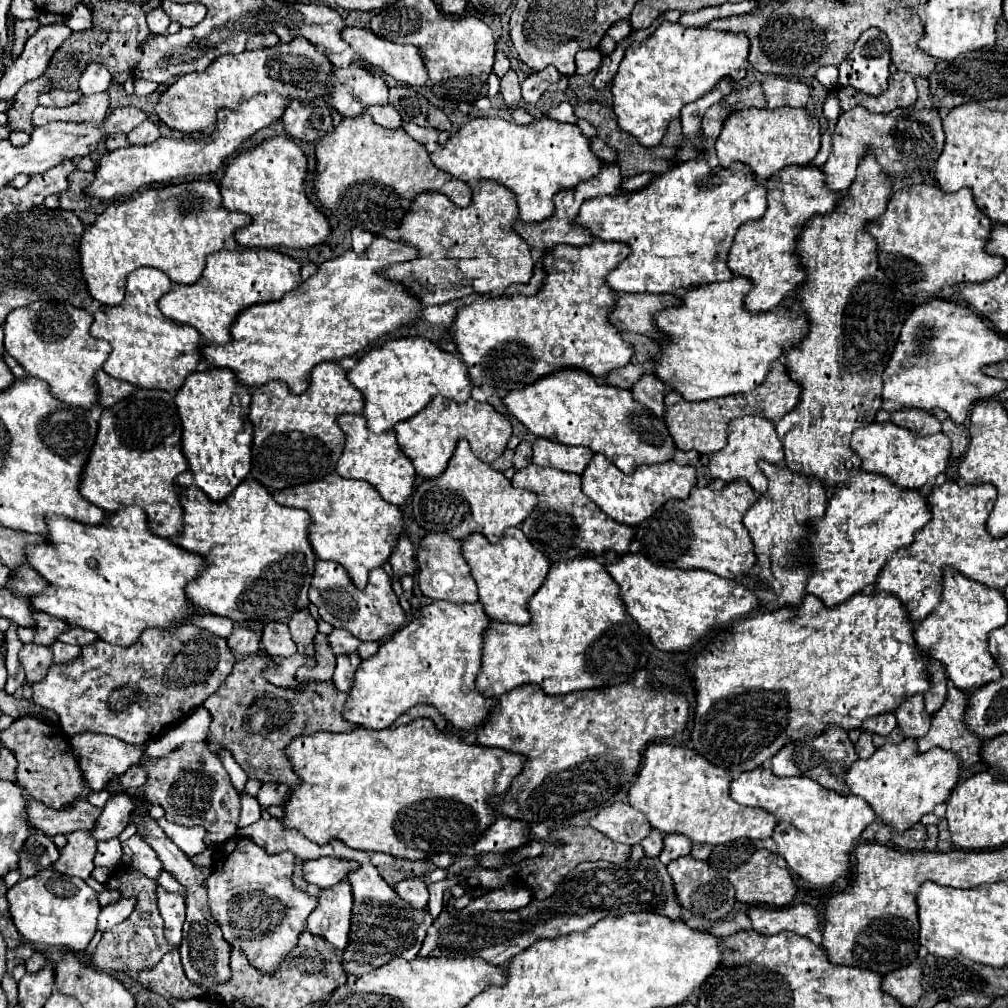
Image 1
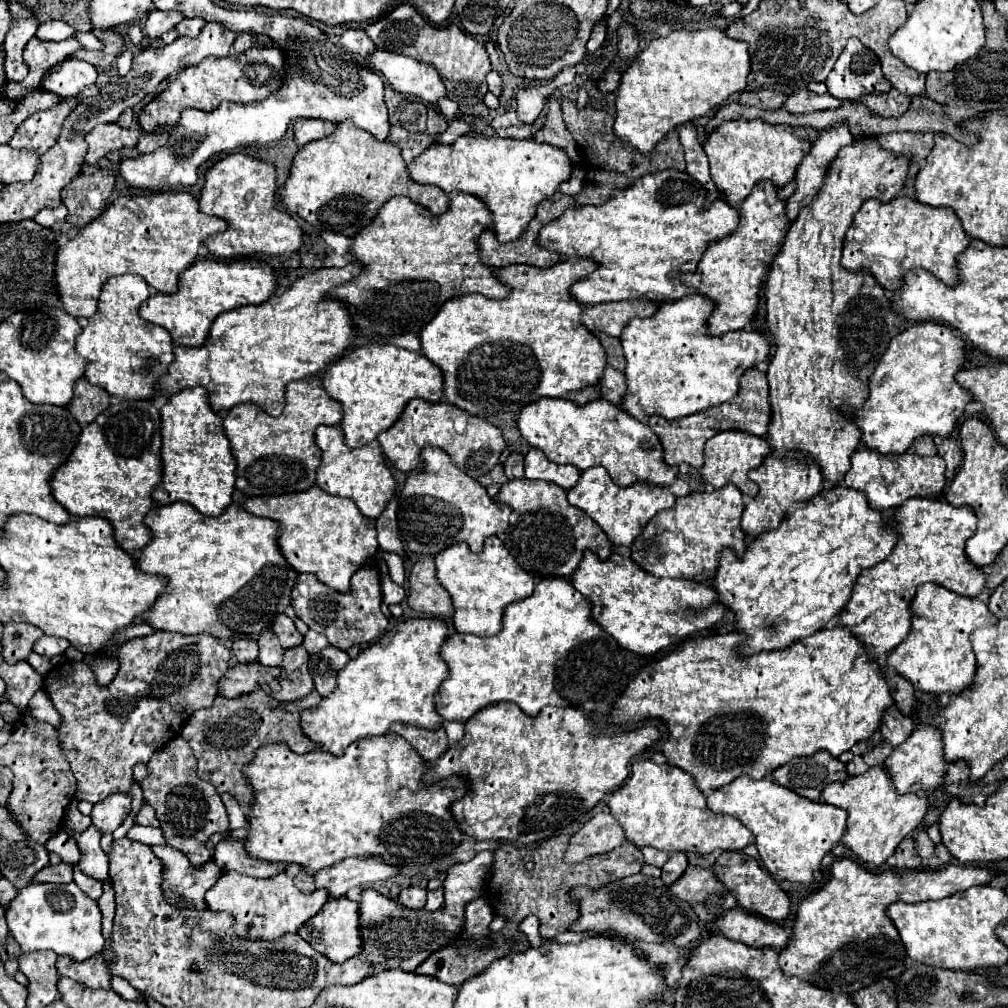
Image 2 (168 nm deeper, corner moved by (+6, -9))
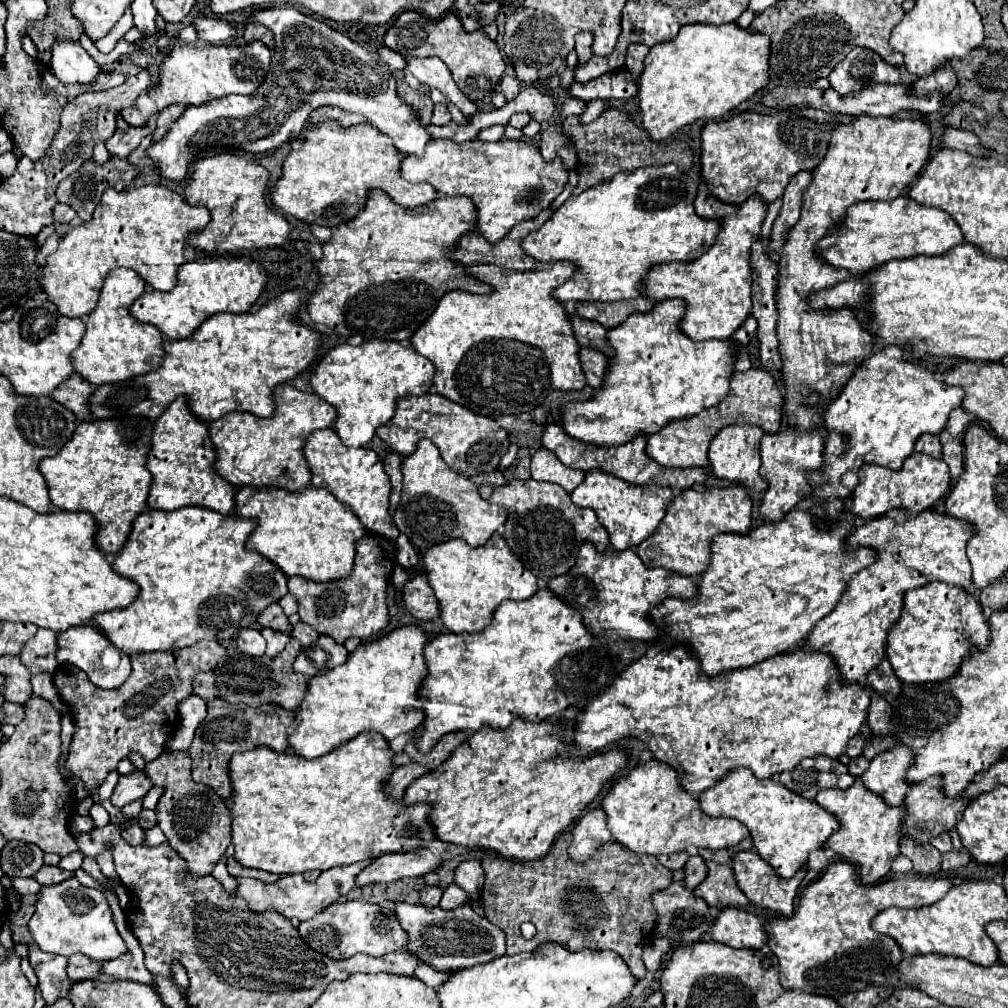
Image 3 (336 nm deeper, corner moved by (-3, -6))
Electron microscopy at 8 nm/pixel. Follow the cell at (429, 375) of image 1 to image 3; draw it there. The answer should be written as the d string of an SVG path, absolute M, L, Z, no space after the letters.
M368 340L360 346L336 346L316 366L310 384L314 392L336 406L336 432L344 446L366 446L382 424L388 424L396 412L398 398L412 394L424 396L432 390L434 364L420 356L412 346L388 340Z

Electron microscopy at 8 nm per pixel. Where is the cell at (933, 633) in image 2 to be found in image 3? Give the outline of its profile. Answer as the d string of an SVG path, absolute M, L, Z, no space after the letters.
M930 582L904 596L904 612L888 634L886 656L896 676L908 684L944 682L958 674L958 668L970 658L972 646L986 650L989 636L990 624L976 596L964 588Z

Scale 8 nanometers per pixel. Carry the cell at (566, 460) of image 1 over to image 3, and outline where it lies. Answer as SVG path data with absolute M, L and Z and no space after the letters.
M538 448L534 452L532 464L530 464L530 472L532 472L534 480L560 484L566 492L572 492L584 480L584 472L582 470L574 470L574 468L564 466L554 456L554 452L550 452L548 448Z

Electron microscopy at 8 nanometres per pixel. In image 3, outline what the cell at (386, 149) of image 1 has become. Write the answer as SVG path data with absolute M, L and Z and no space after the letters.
M324 122L310 126L302 148L290 152L284 160L282 178L276 182L276 192L272 192L272 202L284 214L290 214L308 224L320 226L340 226L366 206L368 194L374 188L390 190L394 202L404 208L426 206L438 198L438 192L430 184L410 184L402 178L402 156L390 144L390 138L372 124L358 124L344 128L336 122Z

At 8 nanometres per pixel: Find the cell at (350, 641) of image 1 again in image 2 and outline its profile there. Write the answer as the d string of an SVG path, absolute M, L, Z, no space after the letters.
M307 631L307 633L303 635L303 647L305 647L307 651L311 651L311 653L317 653L317 651L325 649L327 645L329 645L329 641L327 641L325 635L321 635L321 633Z

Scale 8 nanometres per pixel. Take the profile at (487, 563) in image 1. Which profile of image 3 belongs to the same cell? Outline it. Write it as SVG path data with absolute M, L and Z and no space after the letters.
M496 532L484 546L472 548L466 540L438 544L424 554L424 566L442 608L442 620L450 632L482 632L504 600L526 600L536 594L536 576L510 550L506 540Z

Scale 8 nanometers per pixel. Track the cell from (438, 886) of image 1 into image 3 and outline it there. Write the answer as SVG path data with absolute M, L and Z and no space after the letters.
M450 884L448 888L444 888L444 894L442 894L442 900L440 900L440 908L444 910L454 910L458 908L460 904L464 902L470 902L470 896L456 884Z

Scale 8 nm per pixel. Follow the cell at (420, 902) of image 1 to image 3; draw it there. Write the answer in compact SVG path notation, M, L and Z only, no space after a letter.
M424 886L420 890L420 904L424 904L424 906L438 906L440 896L442 896L442 888L438 888L438 886Z

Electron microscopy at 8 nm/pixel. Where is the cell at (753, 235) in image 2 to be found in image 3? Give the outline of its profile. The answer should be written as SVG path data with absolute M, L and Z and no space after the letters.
M750 196L732 216L722 220L720 234L714 246L700 258L690 264L658 264L654 266L644 282L646 294L652 300L664 298L684 298L688 304L686 316L682 320L682 332L692 340L712 340L712 338L730 338L748 318L752 310L752 266L750 254L752 244L760 238L762 222L766 218L768 204L760 196Z

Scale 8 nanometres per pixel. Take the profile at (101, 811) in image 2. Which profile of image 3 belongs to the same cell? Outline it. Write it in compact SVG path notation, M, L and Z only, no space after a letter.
M136 770L130 776L120 776L120 780L118 780L118 784L110 796L110 802L116 808L124 808L126 804L140 800L150 788L152 788L152 784L150 784L150 780L146 780L144 772Z

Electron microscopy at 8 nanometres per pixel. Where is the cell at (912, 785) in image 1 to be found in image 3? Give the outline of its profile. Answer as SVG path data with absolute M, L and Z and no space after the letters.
M856 778L856 782L846 790L826 788L818 792L816 802L840 820L840 830L832 834L824 846L848 858L852 864L858 864L864 884L874 884L876 880L884 878L890 872L894 858L900 854L900 830L908 810L904 806L888 806L882 796L870 792L860 778Z

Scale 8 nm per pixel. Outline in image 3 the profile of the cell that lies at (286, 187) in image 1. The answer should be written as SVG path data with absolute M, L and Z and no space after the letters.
M216 154L194 162L190 184L184 190L184 198L194 206L208 206L212 220L204 230L190 234L188 244L218 254L232 254L238 250L266 250L282 246L290 236L290 224L286 218L266 204L268 170L244 156Z

